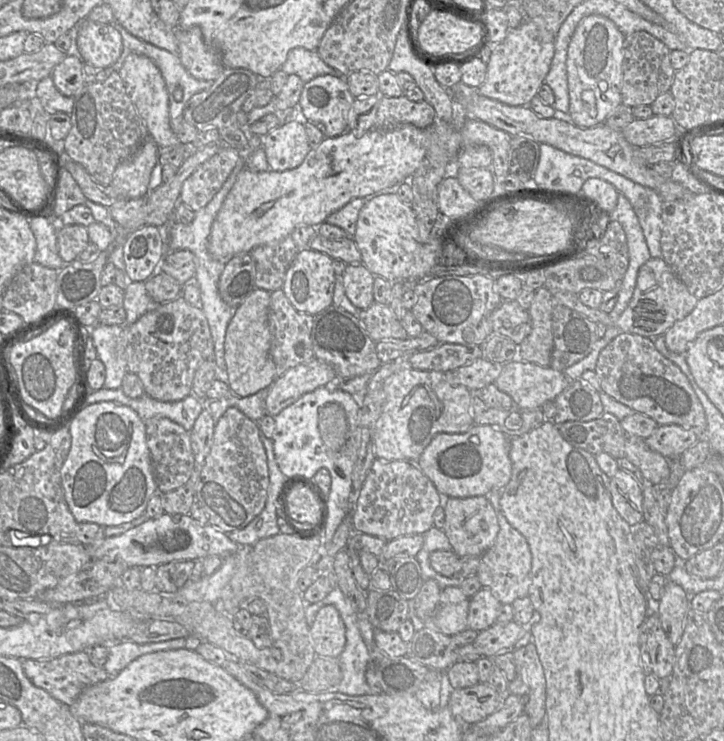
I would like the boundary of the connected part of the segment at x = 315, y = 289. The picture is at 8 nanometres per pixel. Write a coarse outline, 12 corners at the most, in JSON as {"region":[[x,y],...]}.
{"region":[[304,249],[281,289],[297,311],[332,305],[333,259]]}

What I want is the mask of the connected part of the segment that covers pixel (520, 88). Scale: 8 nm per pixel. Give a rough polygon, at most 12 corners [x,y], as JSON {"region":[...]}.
{"region":[[530,20],[489,51],[478,92],[528,106],[549,72],[554,34]]}

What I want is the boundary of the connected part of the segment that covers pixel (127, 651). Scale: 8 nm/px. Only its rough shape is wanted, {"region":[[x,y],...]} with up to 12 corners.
{"region":[[184,638],[137,644],[122,642],[107,646],[103,668],[117,676],[138,657],[152,652],[185,647]]}

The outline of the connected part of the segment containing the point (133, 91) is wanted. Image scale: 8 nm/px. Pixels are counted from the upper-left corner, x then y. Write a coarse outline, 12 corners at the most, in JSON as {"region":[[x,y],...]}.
{"region":[[130,53],[118,71],[160,149],[180,144],[156,64]]}

